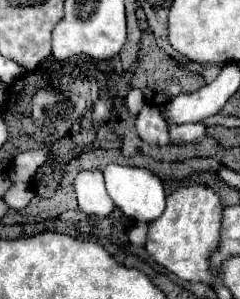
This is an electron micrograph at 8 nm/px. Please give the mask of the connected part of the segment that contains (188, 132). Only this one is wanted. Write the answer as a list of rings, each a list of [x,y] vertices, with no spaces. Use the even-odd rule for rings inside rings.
[[[170,123],[168,125],[168,135],[170,135],[170,143],[172,145],[188,145],[194,141],[200,141],[206,137],[208,127],[204,123]]]

